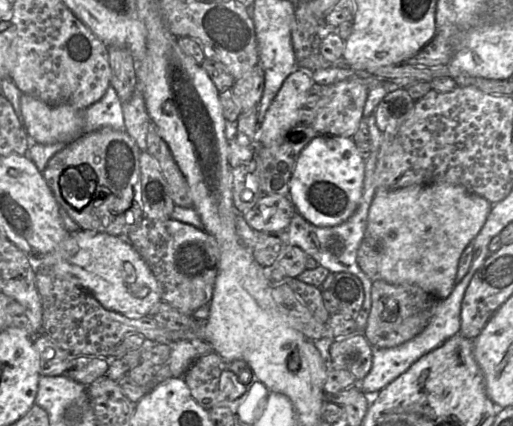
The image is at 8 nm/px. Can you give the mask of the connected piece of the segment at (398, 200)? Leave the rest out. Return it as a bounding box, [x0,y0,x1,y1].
[365,183,491,300]

